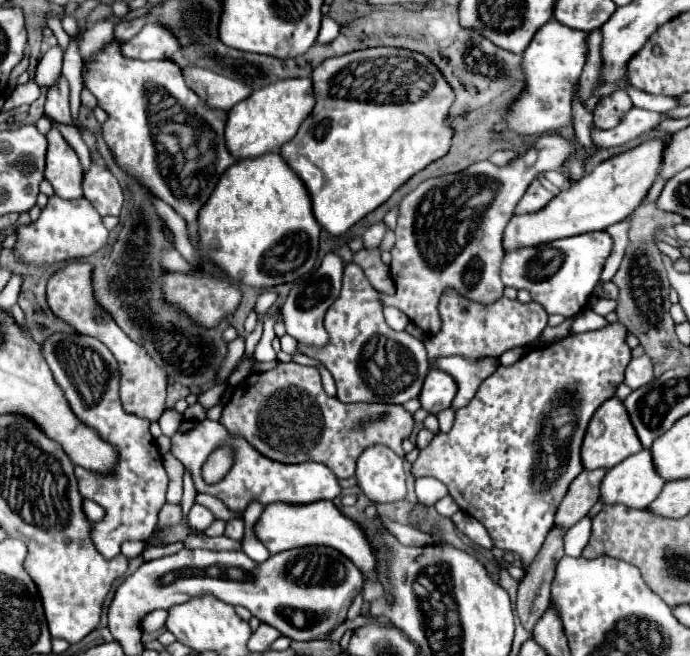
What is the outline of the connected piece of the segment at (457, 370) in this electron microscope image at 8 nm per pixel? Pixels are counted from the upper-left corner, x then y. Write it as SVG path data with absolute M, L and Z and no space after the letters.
M463 356L453 358L439 358L433 368L439 368L451 374L459 386L459 392L453 400L453 408L467 406L469 400L475 396L477 388L485 378L489 378L497 370L499 362L495 360L465 360Z

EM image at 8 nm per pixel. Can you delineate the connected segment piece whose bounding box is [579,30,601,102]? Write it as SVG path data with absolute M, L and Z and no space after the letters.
M593 30L593 34L589 34L589 52L587 52L587 62L581 74L581 90L579 90L579 98L581 102L585 102L589 98L589 94L593 92L597 78L599 78L599 70L601 70L601 32Z

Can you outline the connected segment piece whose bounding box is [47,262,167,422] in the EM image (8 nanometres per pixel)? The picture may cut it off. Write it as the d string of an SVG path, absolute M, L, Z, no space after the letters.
M71 262L59 268L47 282L47 304L53 314L65 324L73 326L77 334L97 338L113 352L121 372L119 396L125 412L135 414L139 418L147 418L151 422L159 420L165 410L167 374L155 364L155 360L145 352L145 348L133 344L133 340L129 340L129 336L125 336L125 332L117 328L115 320L101 308L101 304L97 304L97 298L93 298L93 266L89 262Z

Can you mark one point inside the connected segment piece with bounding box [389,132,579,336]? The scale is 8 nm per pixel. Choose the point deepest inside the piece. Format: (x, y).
(449, 229)

